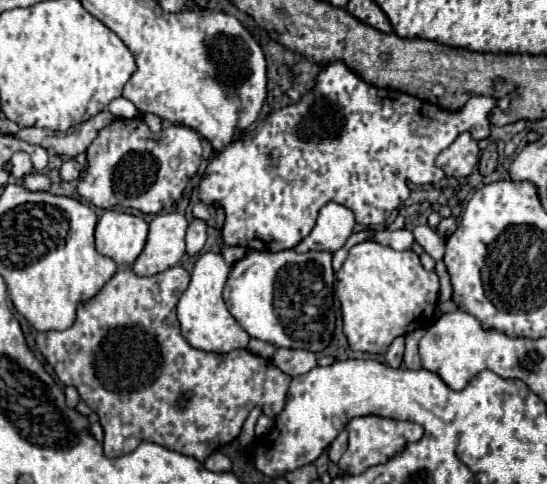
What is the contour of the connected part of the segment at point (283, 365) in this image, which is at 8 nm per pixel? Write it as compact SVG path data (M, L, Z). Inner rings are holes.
M279 348L275 352L275 356L271 358L271 362L285 372L287 376L299 376L309 372L311 368L317 366L317 356L313 352L303 352L303 350L287 350L287 348Z

